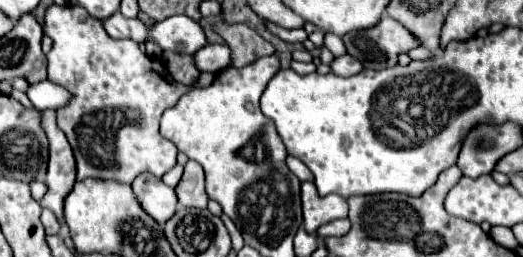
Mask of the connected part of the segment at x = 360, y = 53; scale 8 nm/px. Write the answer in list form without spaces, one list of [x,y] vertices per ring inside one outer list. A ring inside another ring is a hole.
[[[382,17],[380,23],[366,31],[346,33],[346,49],[366,69],[388,69],[398,65],[398,55],[418,47],[420,41],[396,19]]]

